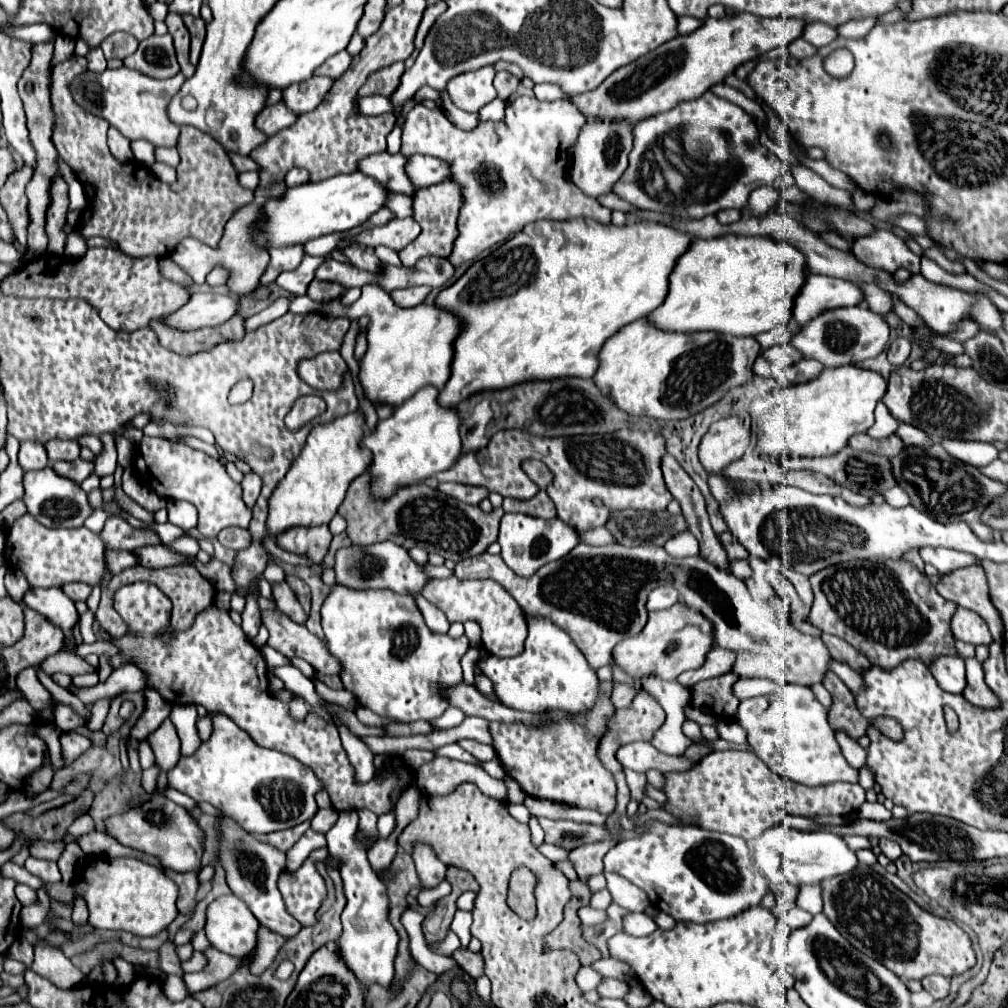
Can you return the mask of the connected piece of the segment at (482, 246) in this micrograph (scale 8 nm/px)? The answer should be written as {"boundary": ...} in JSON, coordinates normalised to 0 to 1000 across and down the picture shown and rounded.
{"boundary":[[[513,96],[509,102],[501,108],[501,120],[489,122],[479,120],[469,130],[453,128],[438,108],[424,108],[422,104],[414,102],[402,122],[400,122],[400,144],[398,152],[402,156],[408,156],[412,152],[428,154],[443,160],[449,168],[449,180],[453,180],[459,186],[459,205],[455,211],[455,235],[451,239],[451,247],[445,253],[445,259],[449,265],[455,265],[457,261],[471,257],[477,249],[489,245],[491,241],[503,239],[507,233],[515,231],[523,221],[535,219],[535,217],[547,217],[547,219],[563,219],[572,215],[586,215],[596,221],[606,221],[606,209],[598,203],[594,203],[588,195],[578,193],[563,176],[563,158],[564,150],[557,144],[570,144],[574,128],[580,124],[580,114],[564,100],[549,100],[539,102],[531,96]]]}

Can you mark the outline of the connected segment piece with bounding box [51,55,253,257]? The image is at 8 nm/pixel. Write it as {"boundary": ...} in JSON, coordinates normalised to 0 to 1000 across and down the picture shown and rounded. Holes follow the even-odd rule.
{"boundary":[[[70,57],[59,64],[53,66],[53,90],[51,90],[51,98],[53,98],[53,110],[57,114],[57,122],[53,126],[53,142],[61,154],[61,158],[74,170],[74,174],[78,176],[78,180],[84,186],[86,197],[88,197],[88,205],[80,211],[78,217],[78,227],[84,235],[104,235],[104,237],[112,237],[118,241],[120,249],[130,253],[130,255],[164,255],[168,251],[172,251],[174,243],[184,237],[184,235],[193,235],[197,239],[201,239],[207,245],[215,245],[219,235],[221,235],[221,225],[223,221],[229,217],[229,213],[233,211],[233,207],[239,207],[241,203],[249,201],[251,189],[243,188],[237,184],[235,178],[235,168],[231,166],[227,154],[223,152],[223,148],[205,132],[186,124],[180,126],[180,136],[178,136],[178,164],[176,168],[176,182],[164,184],[160,182],[156,176],[152,176],[150,170],[142,168],[138,162],[118,162],[114,156],[110,156],[108,146],[106,146],[106,120],[102,120],[102,116],[94,116],[92,112],[86,112],[84,108],[78,108],[78,104],[74,104],[68,84],[70,80],[78,74],[86,70],[86,59],[84,57]],[[136,174],[146,178],[146,184],[136,180]]]}

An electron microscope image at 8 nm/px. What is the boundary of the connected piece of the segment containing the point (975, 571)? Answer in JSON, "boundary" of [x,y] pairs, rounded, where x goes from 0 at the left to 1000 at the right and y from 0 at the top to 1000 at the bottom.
{"boundary":[[[973,561],[955,563],[941,570],[936,570],[936,574],[930,580],[930,588],[951,602],[971,608],[979,616],[985,634],[995,632],[995,616],[987,600],[983,598],[979,572]]]}

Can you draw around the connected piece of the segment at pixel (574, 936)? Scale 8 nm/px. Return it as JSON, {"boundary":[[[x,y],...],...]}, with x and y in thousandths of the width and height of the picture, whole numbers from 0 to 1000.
{"boundary":[[[561,906],[561,912],[557,914],[557,918],[541,930],[541,935],[544,941],[568,943],[578,957],[586,957],[596,951],[596,943],[578,932],[576,914],[572,906]]]}

